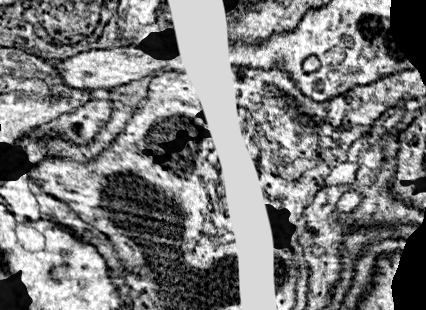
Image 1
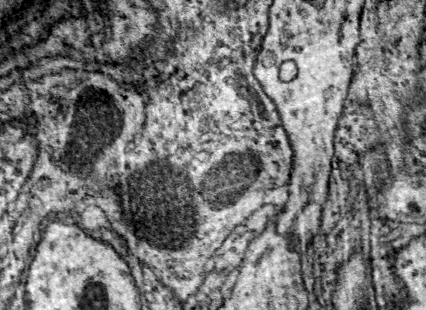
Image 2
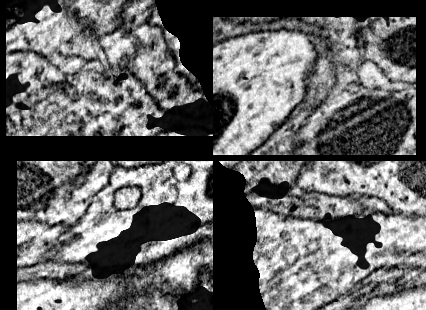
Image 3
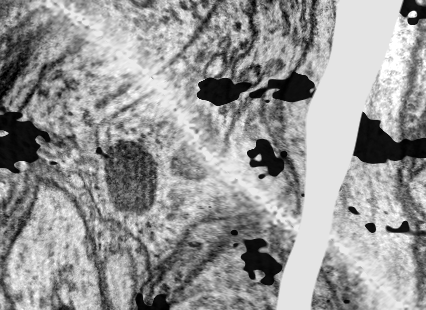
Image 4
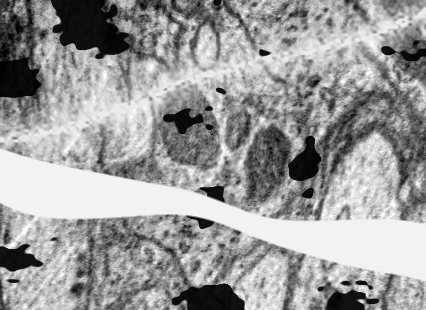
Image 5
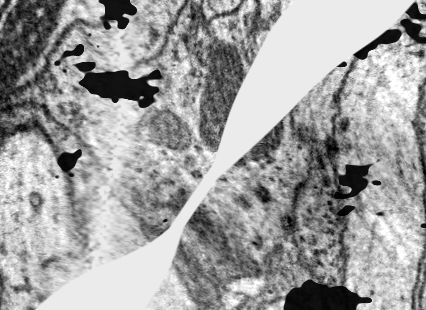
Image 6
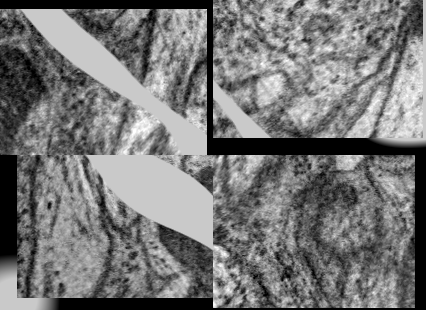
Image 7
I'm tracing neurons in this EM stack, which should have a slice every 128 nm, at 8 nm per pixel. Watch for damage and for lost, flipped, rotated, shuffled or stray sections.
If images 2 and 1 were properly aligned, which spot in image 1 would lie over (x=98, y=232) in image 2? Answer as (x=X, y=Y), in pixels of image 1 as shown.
(x=126, y=271)

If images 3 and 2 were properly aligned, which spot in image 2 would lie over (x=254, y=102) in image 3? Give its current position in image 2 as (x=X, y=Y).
(x=92, y=271)

